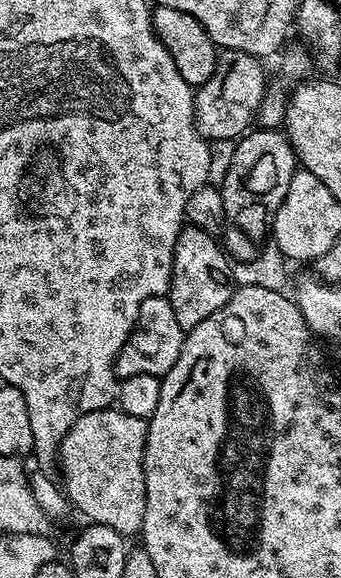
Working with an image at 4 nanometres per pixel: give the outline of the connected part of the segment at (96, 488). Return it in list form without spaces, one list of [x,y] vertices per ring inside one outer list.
[[[120,408],[92,410],[80,414],[75,424],[61,441],[59,467],[65,477],[64,493],[74,507],[77,506],[89,517],[90,523],[106,526],[122,536],[140,535],[143,524],[143,512],[147,504],[145,495],[145,437],[149,427],[146,419],[139,416],[127,416]]]

